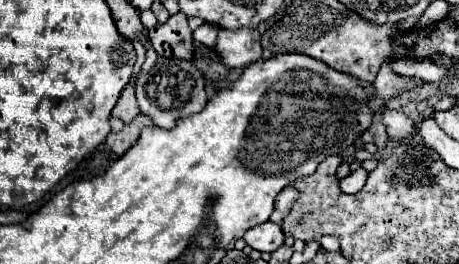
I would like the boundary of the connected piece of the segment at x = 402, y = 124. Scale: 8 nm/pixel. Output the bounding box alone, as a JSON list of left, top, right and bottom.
[383,110,413,140]

